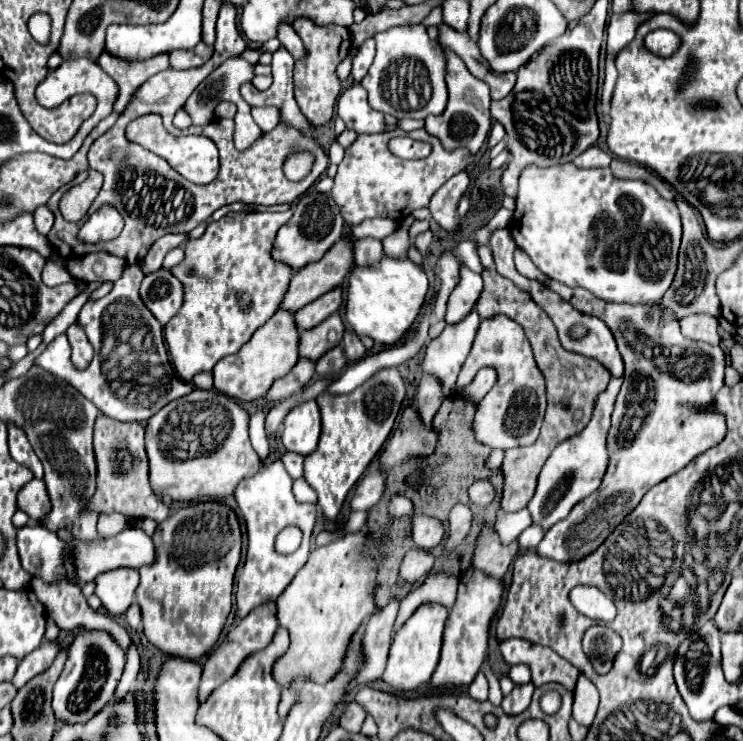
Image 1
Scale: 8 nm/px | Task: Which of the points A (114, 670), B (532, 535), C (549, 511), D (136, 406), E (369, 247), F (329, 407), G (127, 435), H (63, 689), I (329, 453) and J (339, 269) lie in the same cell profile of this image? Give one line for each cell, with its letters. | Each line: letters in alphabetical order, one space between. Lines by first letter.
A H
B
C
D
E
F I
G
J

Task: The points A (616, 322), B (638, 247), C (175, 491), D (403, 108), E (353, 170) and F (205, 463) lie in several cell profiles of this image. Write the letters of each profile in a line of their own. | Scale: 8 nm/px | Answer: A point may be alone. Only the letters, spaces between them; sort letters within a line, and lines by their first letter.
A
B
C F
D
E

